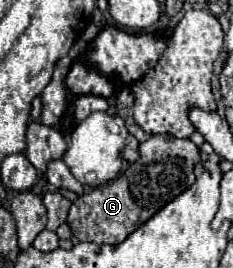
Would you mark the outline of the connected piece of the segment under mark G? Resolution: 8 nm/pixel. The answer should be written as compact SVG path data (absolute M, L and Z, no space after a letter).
M152 135L140 143L140 159L110 183L78 197L68 213L68 225L78 241L100 245L118 245L142 223L146 223L168 201L194 183L194 163L200 159L200 149L190 139Z

